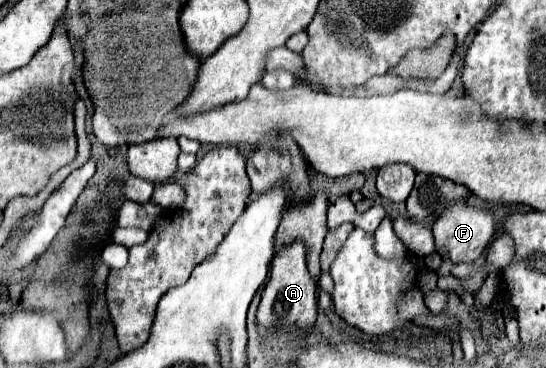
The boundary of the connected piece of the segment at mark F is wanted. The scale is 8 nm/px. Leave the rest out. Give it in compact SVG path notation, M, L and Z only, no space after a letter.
M464 203L450 205L434 223L432 235L436 241L436 253L444 259L450 259L452 263L472 263L476 261L484 249L490 245L492 237L496 233L496 221L494 215L488 211L482 211L478 207L470 207Z

